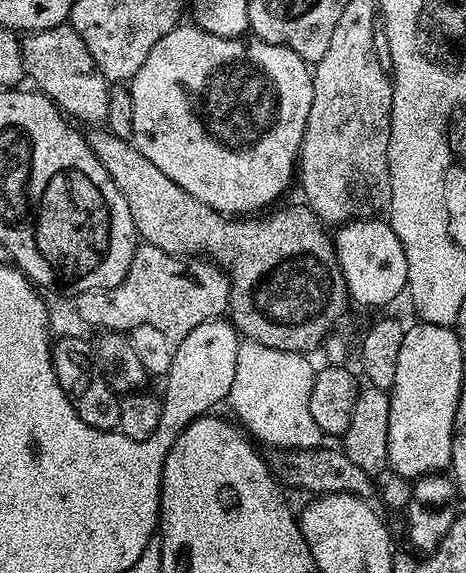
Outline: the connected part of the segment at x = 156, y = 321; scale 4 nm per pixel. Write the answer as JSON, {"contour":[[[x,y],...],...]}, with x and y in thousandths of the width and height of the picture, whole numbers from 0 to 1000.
{"contour":[[[298,428],[296,436],[288,442],[283,461],[275,468],[275,475],[266,482],[266,489],[258,489],[258,496],[249,496],[249,503],[232,503],[230,506],[191,506],[178,513],[165,515],[167,527],[167,555],[176,562],[187,562],[193,569],[221,569],[217,574],[227,579],[281,579],[296,567],[326,567],[339,572],[361,592],[380,593],[403,586],[403,579],[412,579],[412,572],[421,572],[429,565],[451,562],[459,555],[476,555],[494,538],[494,480],[479,471],[474,464],[451,454],[410,454],[399,447],[376,447],[371,443],[354,443],[343,433],[333,429]]]}

